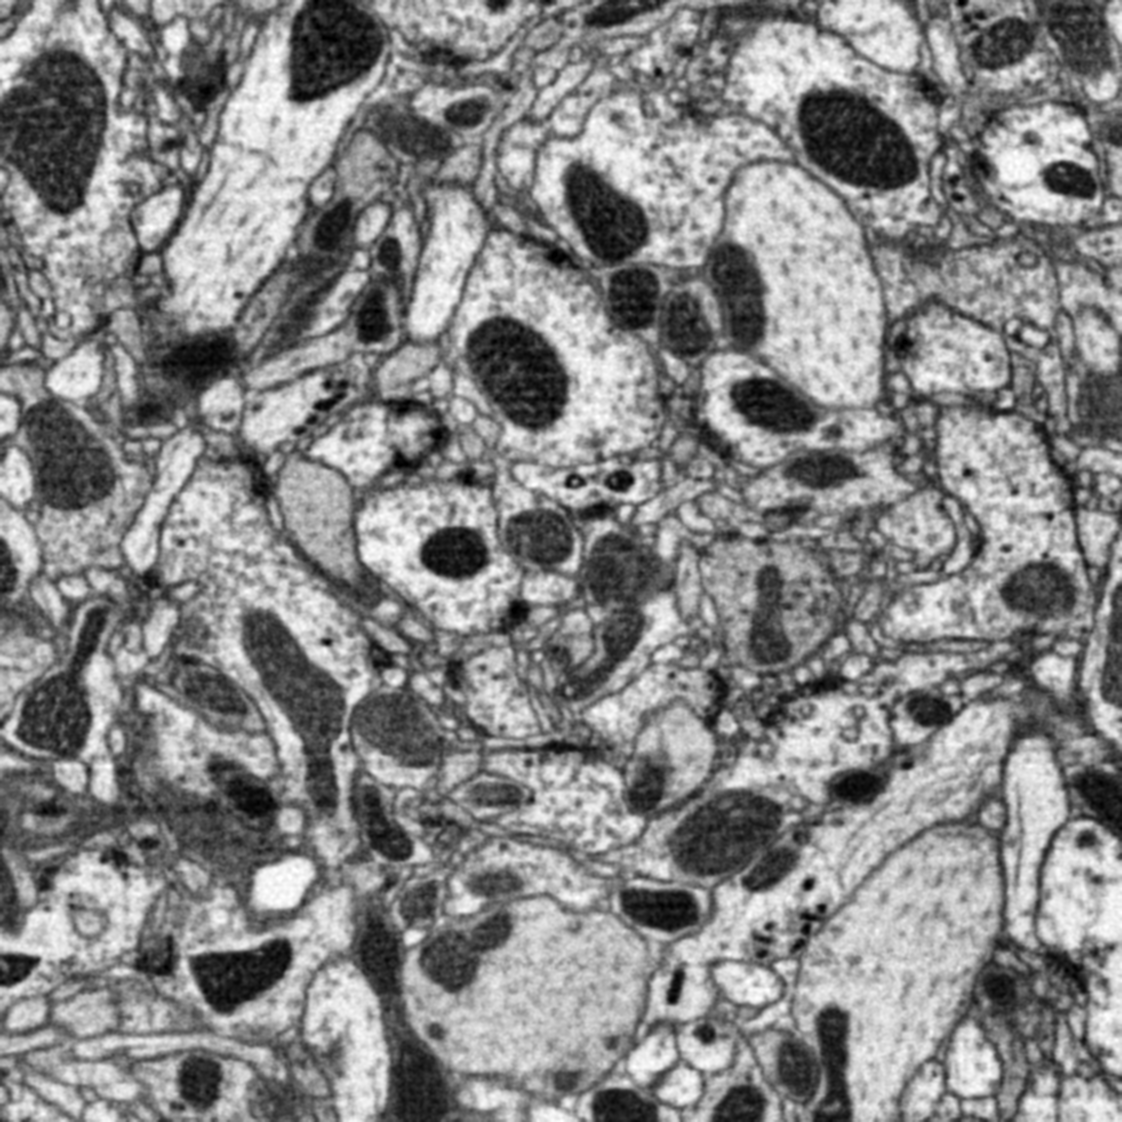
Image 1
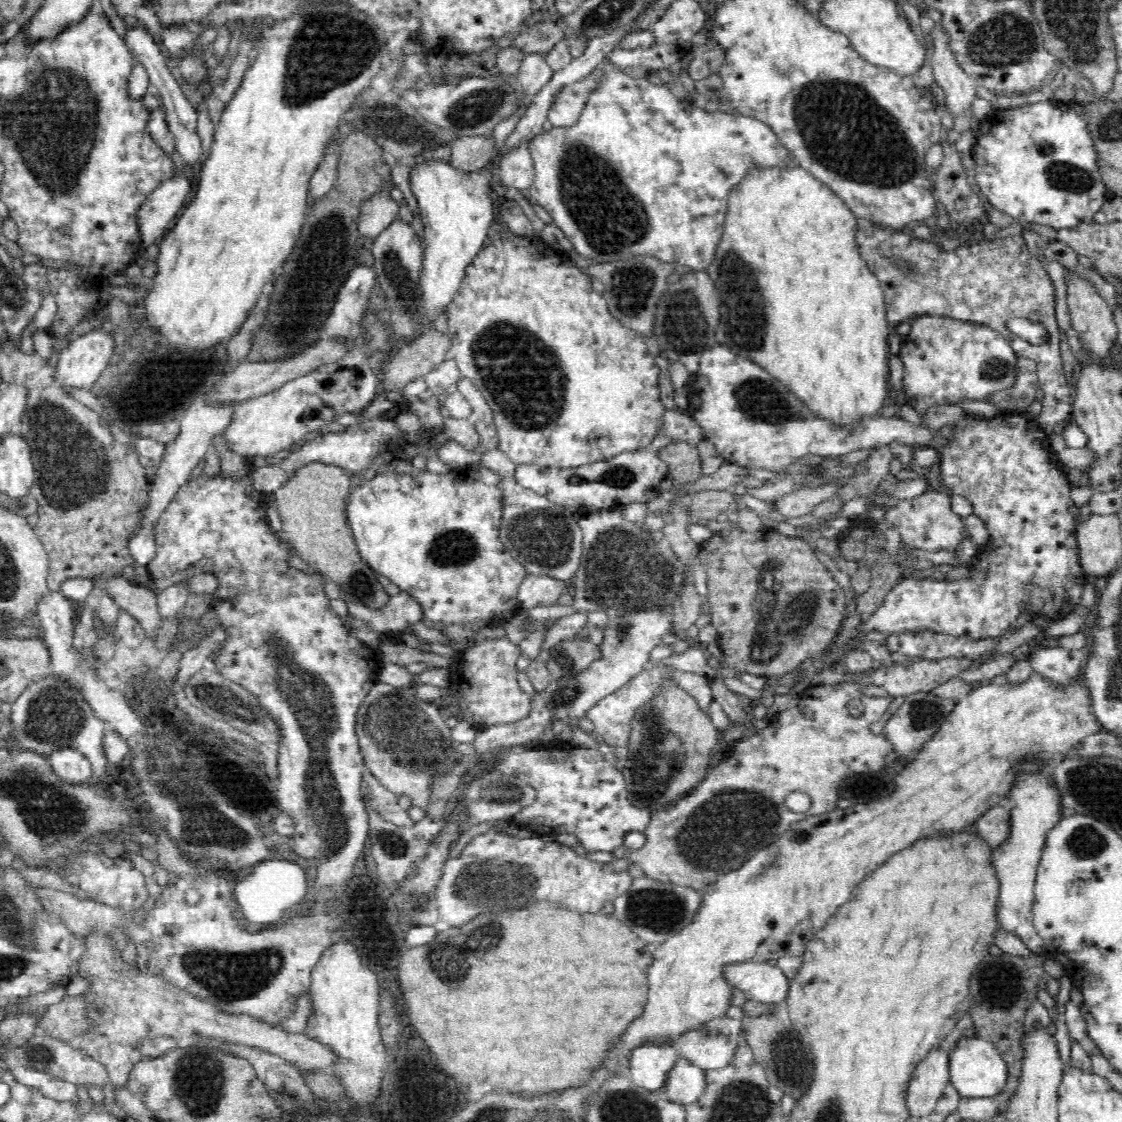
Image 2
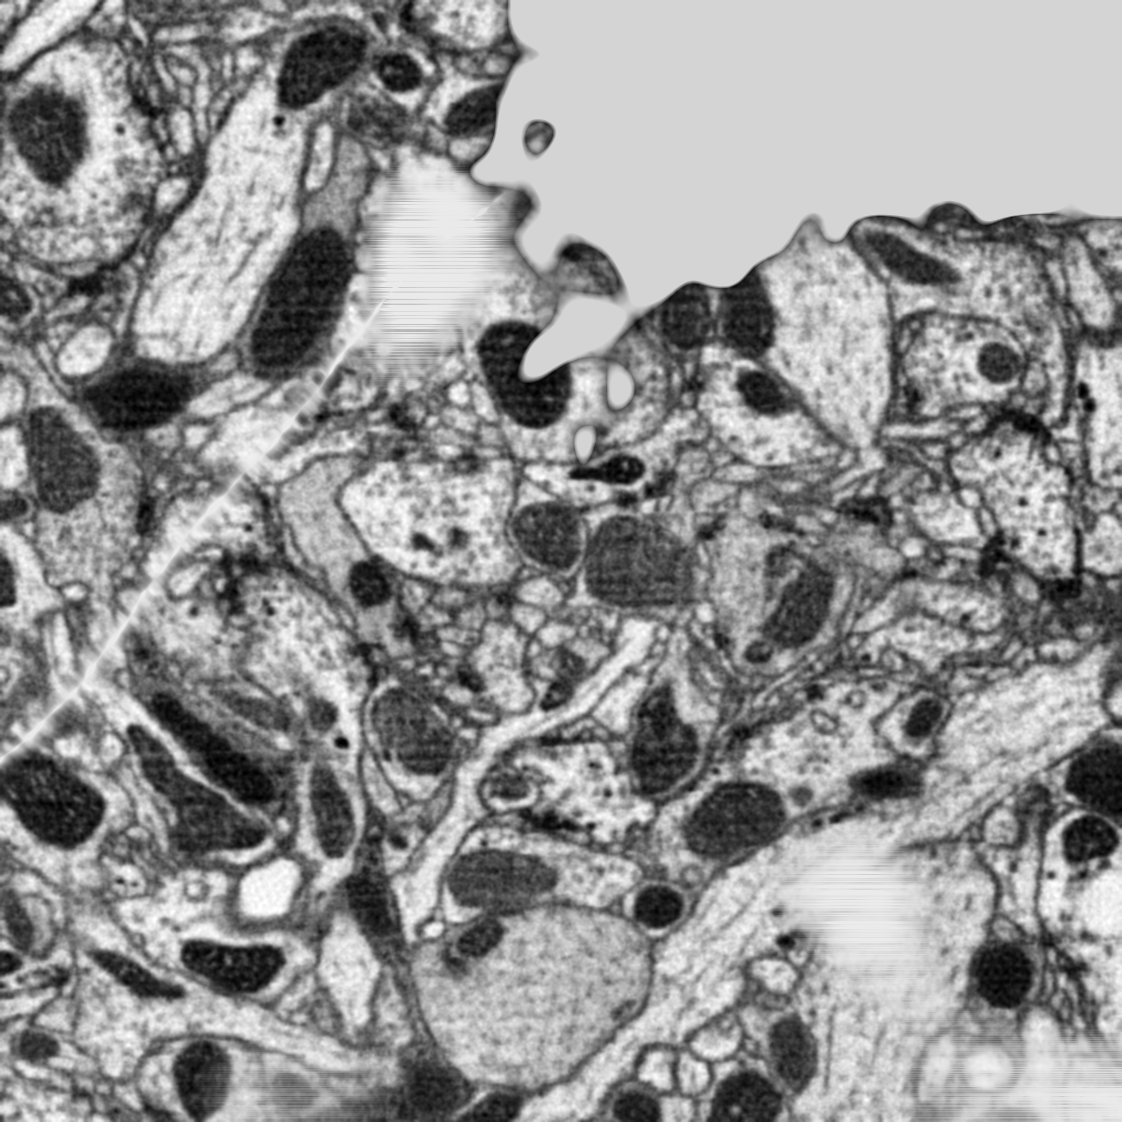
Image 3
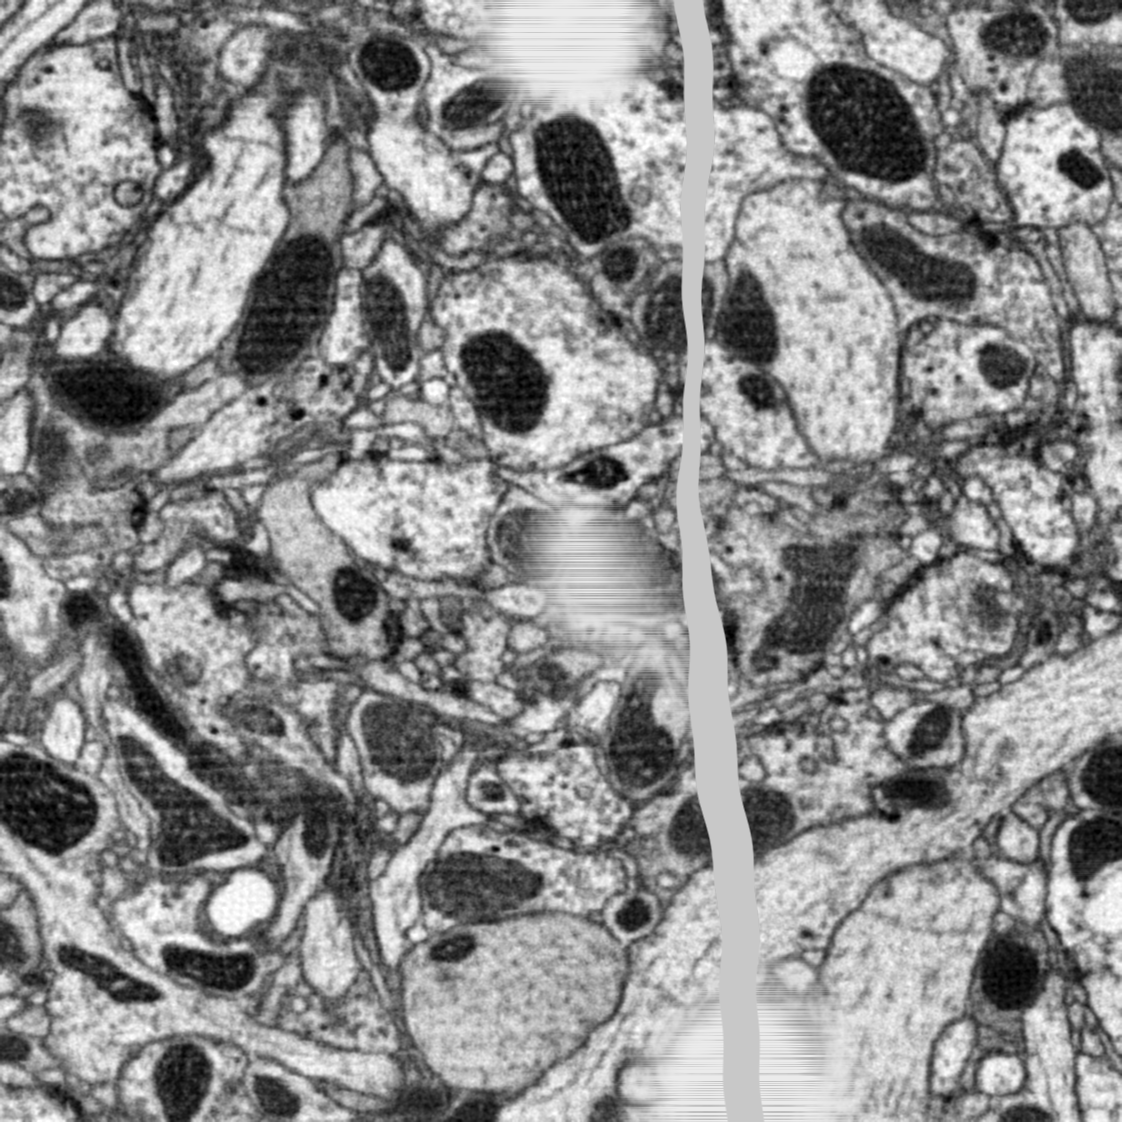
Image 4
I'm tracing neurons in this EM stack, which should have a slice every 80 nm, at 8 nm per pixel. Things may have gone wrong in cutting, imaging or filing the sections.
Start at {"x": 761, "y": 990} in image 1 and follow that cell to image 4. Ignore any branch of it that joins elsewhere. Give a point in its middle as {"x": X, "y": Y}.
{"x": 795, "y": 976}

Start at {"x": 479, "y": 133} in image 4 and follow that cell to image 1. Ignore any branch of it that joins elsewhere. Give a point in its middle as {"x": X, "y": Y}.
{"x": 464, "y": 165}

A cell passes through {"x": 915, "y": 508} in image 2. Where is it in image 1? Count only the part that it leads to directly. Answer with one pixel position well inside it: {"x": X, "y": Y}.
{"x": 920, "y": 523}

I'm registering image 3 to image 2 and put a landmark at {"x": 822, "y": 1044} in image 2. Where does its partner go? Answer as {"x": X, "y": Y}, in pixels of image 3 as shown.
{"x": 826, "y": 1039}

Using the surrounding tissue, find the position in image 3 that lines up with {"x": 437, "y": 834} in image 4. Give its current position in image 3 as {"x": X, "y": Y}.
{"x": 455, "y": 828}

